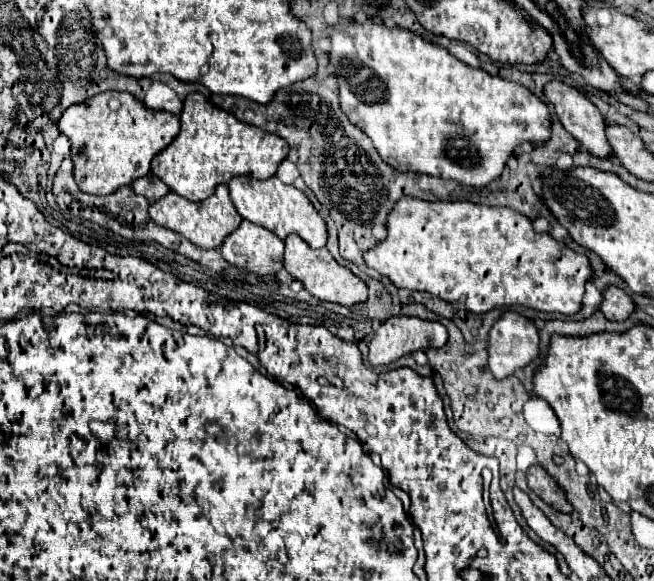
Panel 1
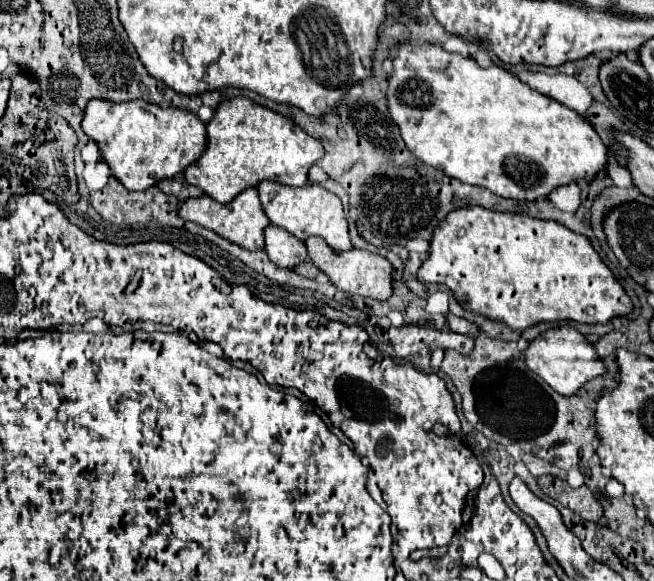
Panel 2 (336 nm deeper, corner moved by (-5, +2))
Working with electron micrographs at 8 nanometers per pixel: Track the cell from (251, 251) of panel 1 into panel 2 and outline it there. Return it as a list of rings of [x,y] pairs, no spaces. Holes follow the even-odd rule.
[[[269,224],[265,230],[265,252],[269,254],[271,262],[281,268],[295,268],[307,258],[305,242],[297,240],[275,224]]]

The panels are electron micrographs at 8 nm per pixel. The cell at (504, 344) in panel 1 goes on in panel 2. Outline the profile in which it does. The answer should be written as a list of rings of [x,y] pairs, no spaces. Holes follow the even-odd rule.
[[[563,326],[563,328],[551,328],[537,336],[529,348],[525,350],[525,364],[539,374],[555,392],[563,396],[575,394],[581,386],[585,386],[589,380],[601,376],[607,372],[605,364],[601,362],[599,354],[595,352],[593,344],[575,328]]]

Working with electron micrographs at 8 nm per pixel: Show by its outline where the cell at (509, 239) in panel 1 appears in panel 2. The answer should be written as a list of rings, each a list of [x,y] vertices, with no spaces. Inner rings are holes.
[[[465,206],[447,216],[447,220],[435,230],[429,258],[419,268],[417,276],[425,284],[449,286],[457,300],[465,300],[465,310],[503,320],[513,330],[525,330],[541,322],[557,320],[607,324],[611,318],[627,316],[633,310],[631,298],[625,294],[613,272],[603,264],[587,236],[575,234],[555,220],[493,212],[481,206]]]

